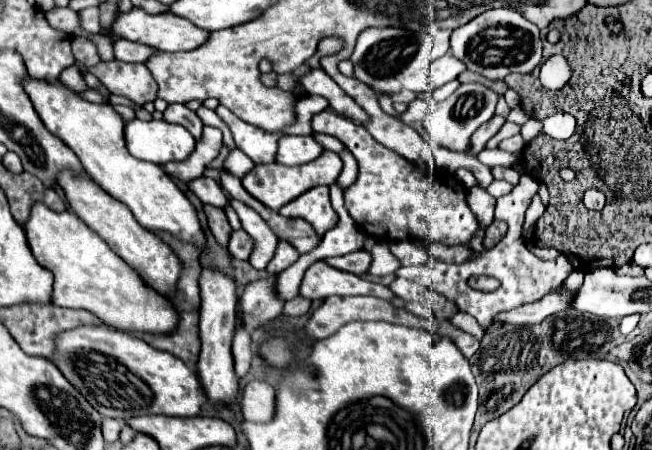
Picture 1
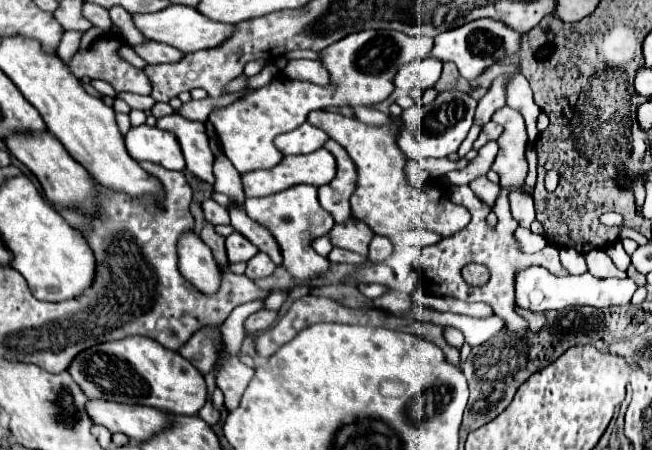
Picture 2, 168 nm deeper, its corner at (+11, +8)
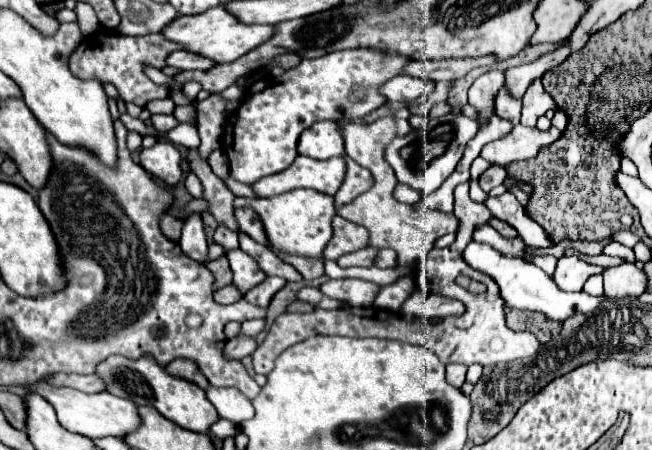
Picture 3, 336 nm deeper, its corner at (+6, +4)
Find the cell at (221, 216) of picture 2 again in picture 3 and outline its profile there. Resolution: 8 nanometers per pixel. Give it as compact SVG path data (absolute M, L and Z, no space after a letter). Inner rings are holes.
M219 226L219 228L215 230L213 240L215 240L219 246L223 246L225 254L231 252L231 250L235 250L235 248L239 248L239 238L237 238L237 234L235 234L235 232L229 232L225 226Z

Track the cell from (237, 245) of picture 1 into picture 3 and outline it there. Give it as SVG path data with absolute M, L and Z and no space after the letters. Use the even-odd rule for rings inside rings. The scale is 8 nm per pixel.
M233 250L233 252L229 252L227 258L229 258L231 270L233 270L233 286L241 292L241 296L245 296L245 292L249 292L249 288L255 288L257 282L261 282L261 278L265 278L265 274L257 266L257 262L243 250Z

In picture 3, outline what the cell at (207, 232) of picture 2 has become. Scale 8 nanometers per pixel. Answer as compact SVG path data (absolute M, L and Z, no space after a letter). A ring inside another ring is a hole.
M221 256L221 258L215 260L215 262L209 262L207 268L209 268L209 270L213 272L213 276L215 276L215 290L219 290L219 288L231 284L233 274L231 274L231 268L229 268L229 262L227 262L227 256Z

